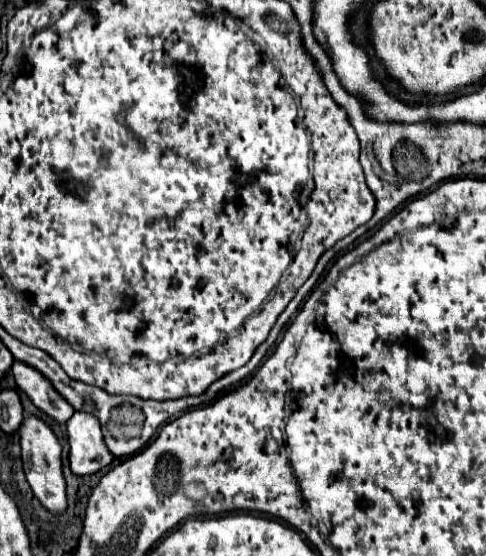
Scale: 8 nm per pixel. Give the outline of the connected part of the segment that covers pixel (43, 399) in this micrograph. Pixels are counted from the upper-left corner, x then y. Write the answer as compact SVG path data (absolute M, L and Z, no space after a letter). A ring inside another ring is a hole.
M48 379L42 385L36 385L32 381L20 381L20 389L34 401L38 409L42 409L58 423L66 423L68 417L72 417L74 413L74 407L70 403L64 403L64 399L56 395L56 389L52 387L52 383L48 383Z

